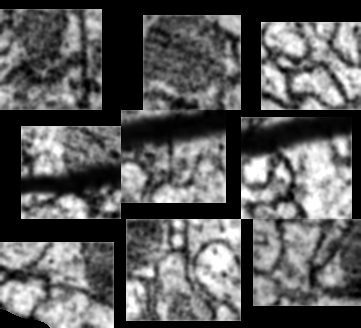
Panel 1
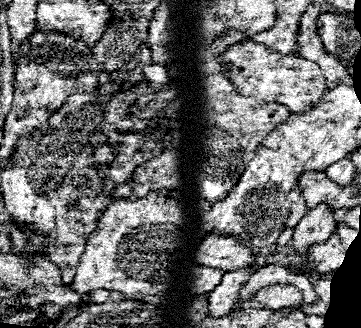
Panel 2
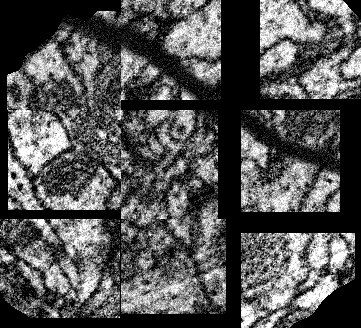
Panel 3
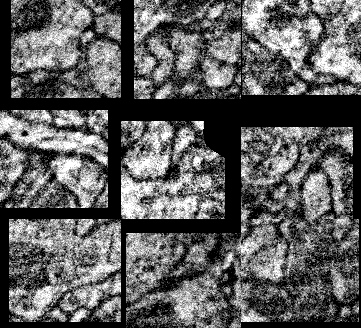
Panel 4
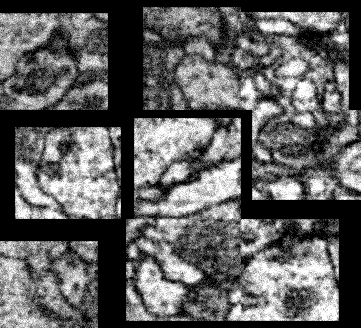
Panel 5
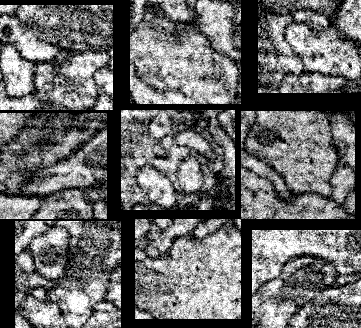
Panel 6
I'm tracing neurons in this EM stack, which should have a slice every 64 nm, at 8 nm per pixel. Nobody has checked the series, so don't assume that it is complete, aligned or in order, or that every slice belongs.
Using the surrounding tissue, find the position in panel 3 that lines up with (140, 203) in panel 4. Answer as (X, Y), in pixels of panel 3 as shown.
(206, 35)

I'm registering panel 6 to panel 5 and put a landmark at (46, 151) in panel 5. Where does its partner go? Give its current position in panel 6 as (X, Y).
(262, 118)

